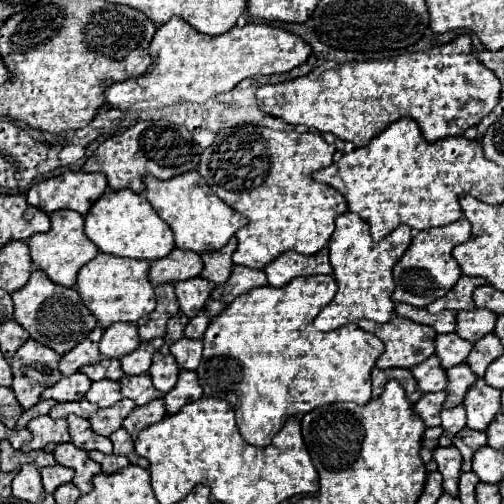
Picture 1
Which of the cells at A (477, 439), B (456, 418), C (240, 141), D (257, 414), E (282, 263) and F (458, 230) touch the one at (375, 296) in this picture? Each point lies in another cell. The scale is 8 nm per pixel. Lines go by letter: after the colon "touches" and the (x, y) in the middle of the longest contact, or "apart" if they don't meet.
A: apart
B: apart
C: touches (335, 226)
D: touches (324, 306)
E: touches (329, 260)
F: touches (392, 268)

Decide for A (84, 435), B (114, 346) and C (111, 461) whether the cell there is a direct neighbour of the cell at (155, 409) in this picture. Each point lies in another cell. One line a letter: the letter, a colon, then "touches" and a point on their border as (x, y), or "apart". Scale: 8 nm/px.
A: apart
B: apart
C: apart

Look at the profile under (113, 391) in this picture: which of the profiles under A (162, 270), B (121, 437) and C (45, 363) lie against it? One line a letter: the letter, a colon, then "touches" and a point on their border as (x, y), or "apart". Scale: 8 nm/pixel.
A: apart
B: apart
C: apart

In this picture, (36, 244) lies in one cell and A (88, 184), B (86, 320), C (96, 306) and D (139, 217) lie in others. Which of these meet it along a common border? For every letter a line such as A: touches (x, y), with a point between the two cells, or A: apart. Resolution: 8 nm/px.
A: touches (68, 209)
B: touches (54, 281)
C: touches (82, 266)
D: touches (87, 237)

